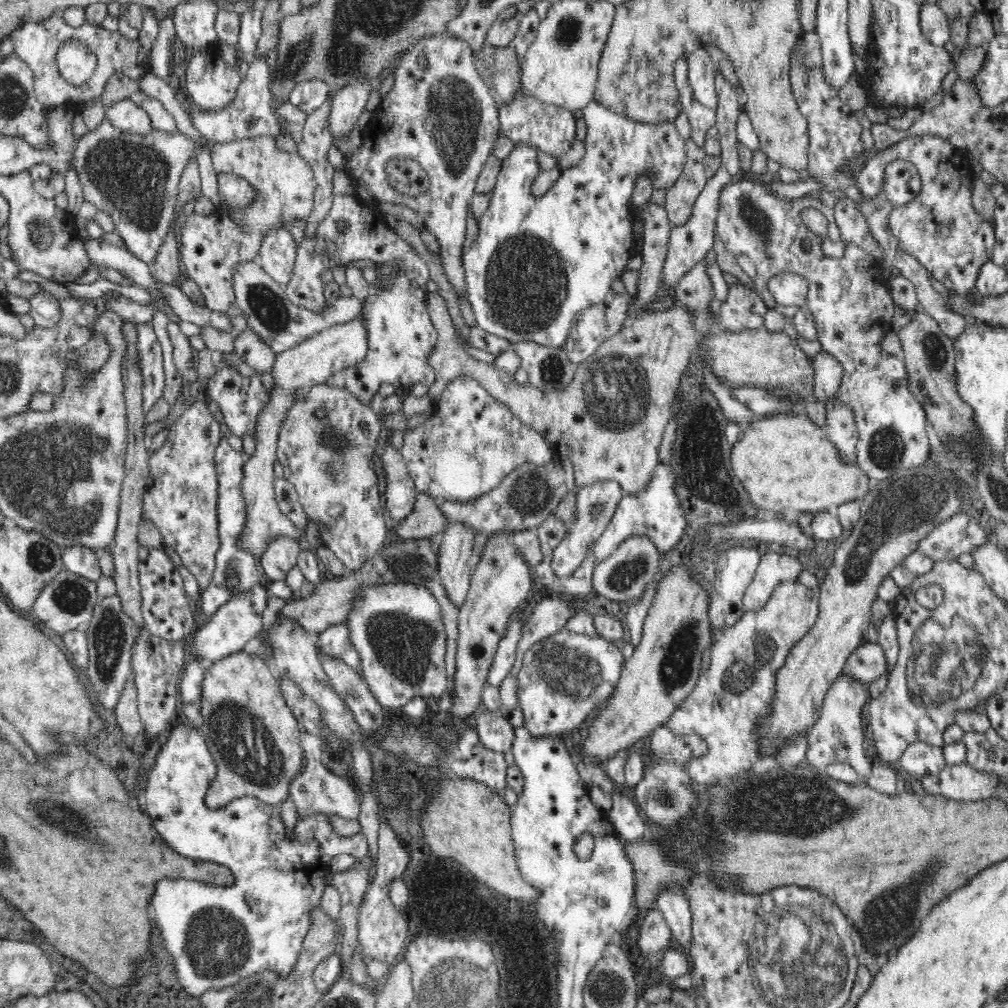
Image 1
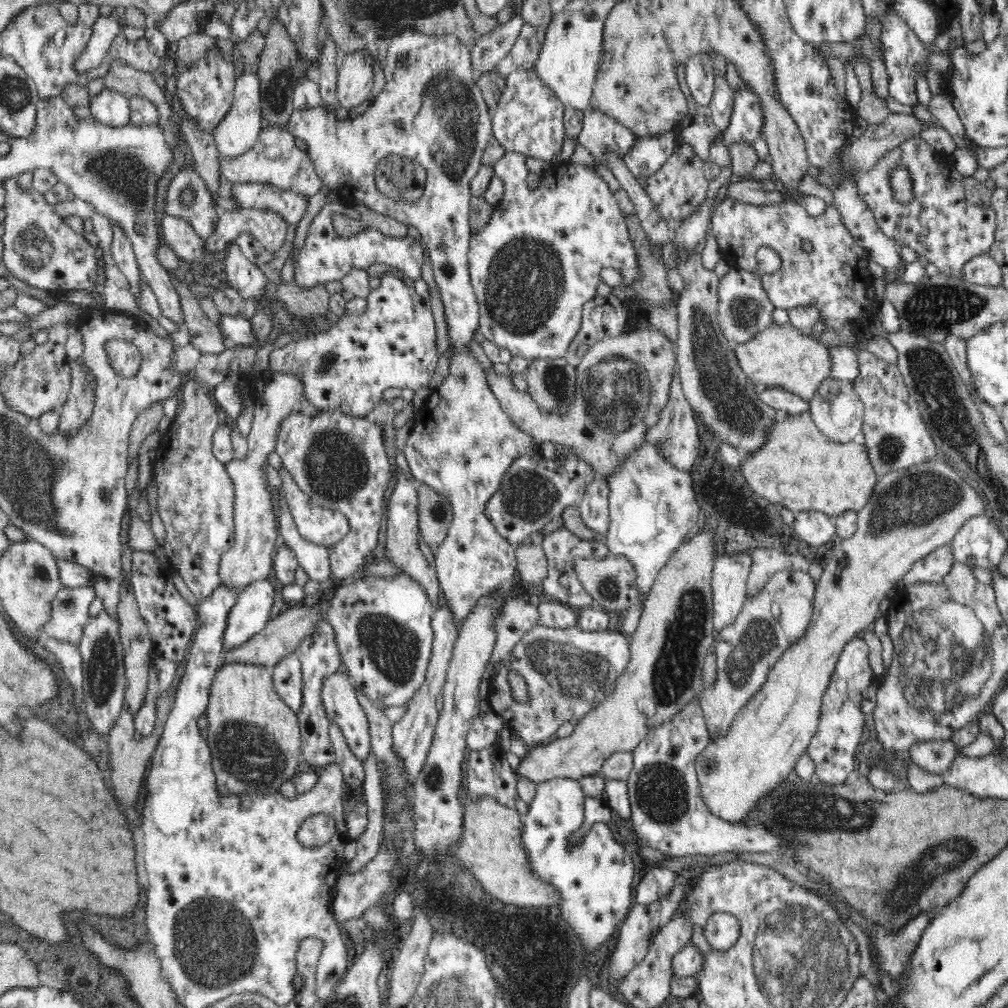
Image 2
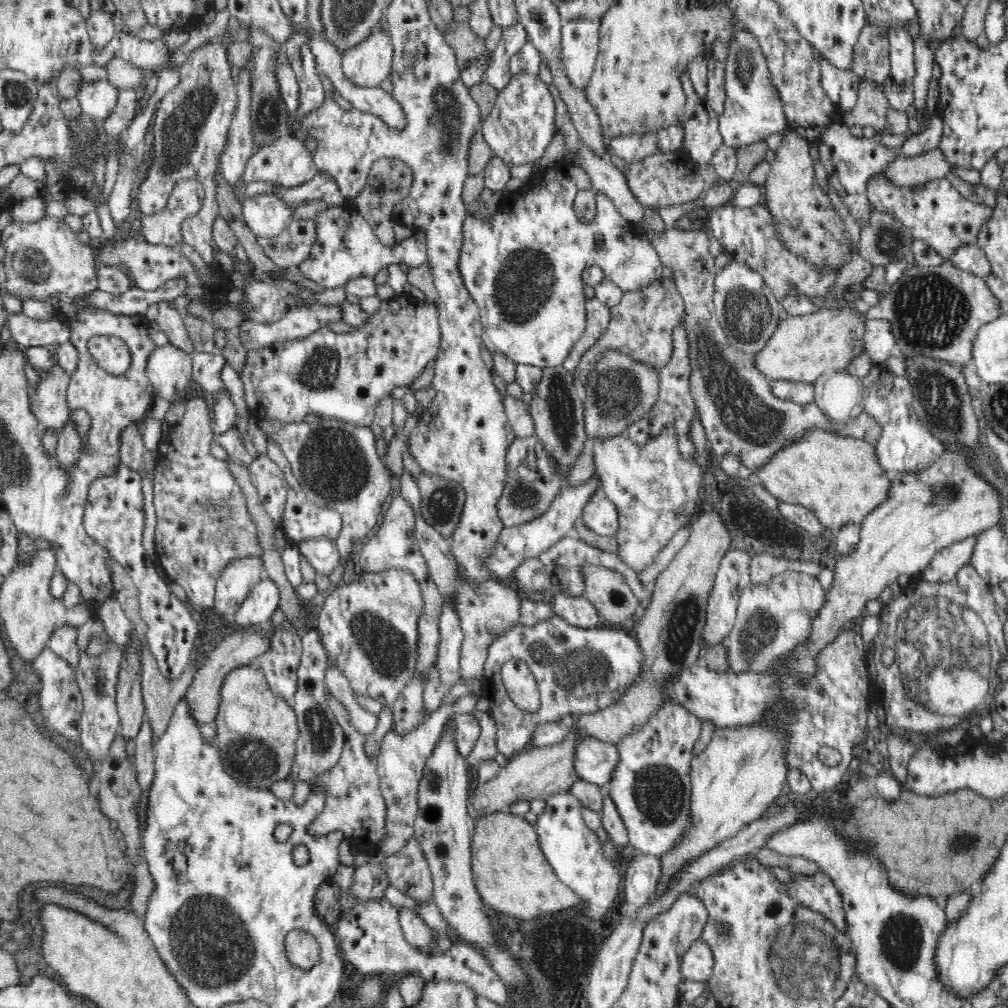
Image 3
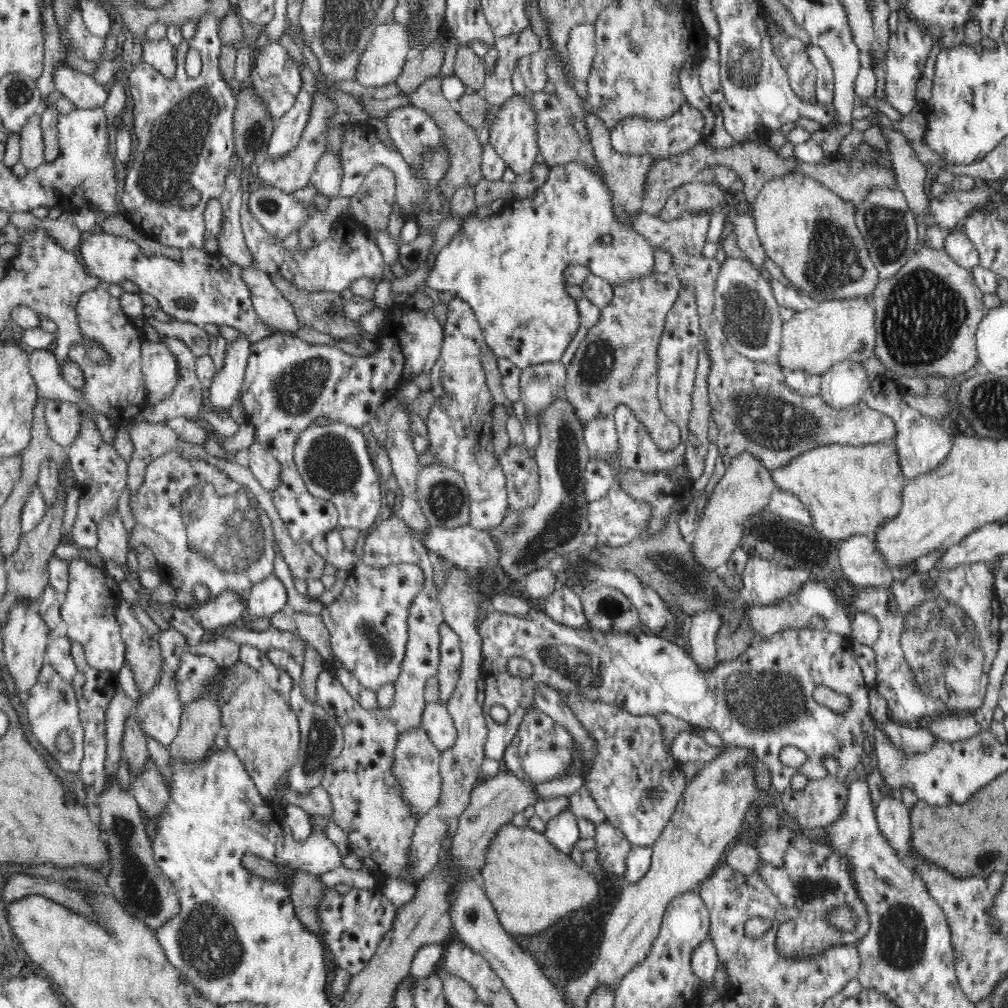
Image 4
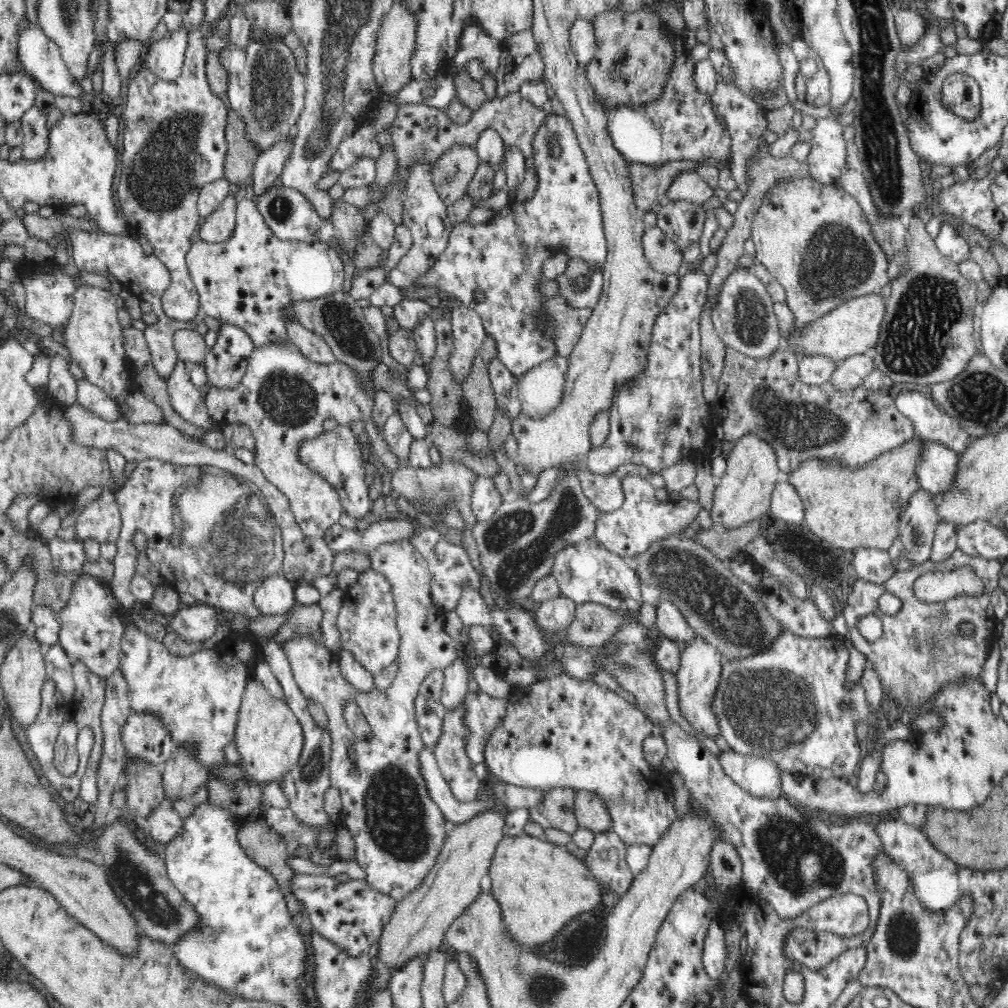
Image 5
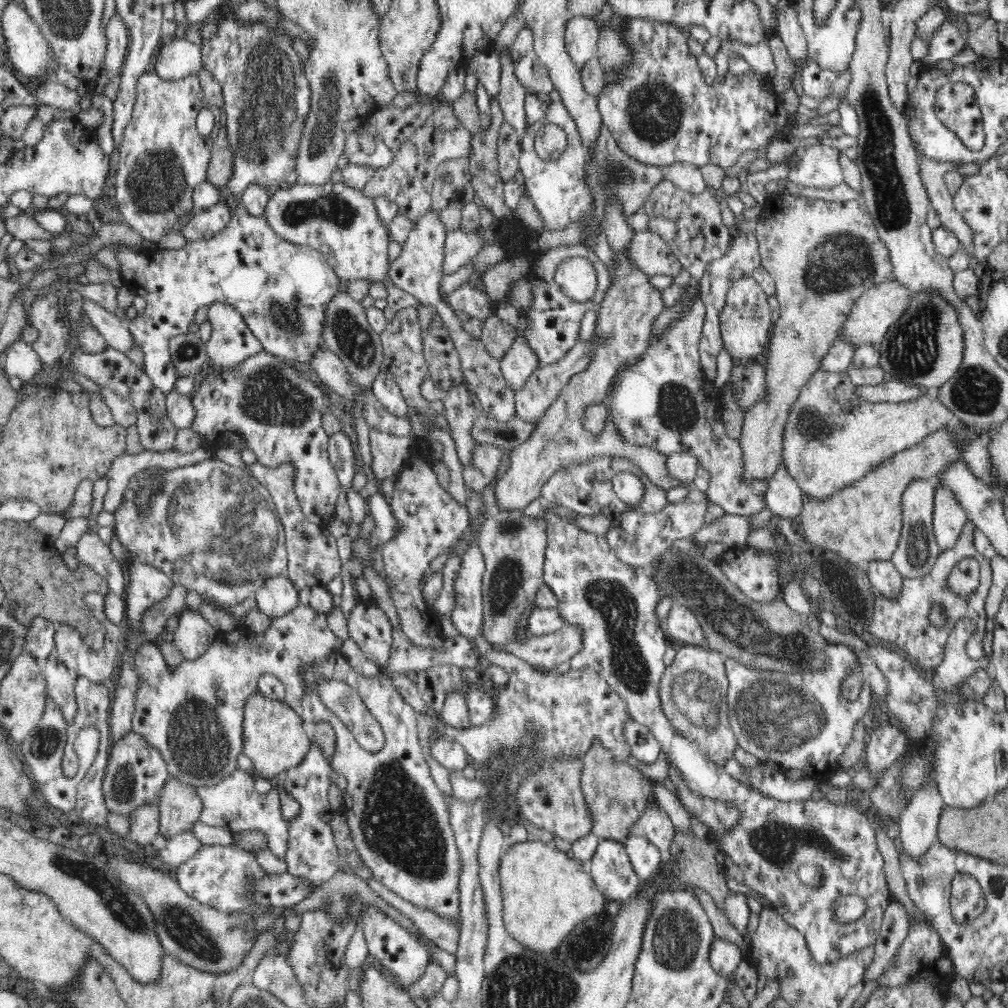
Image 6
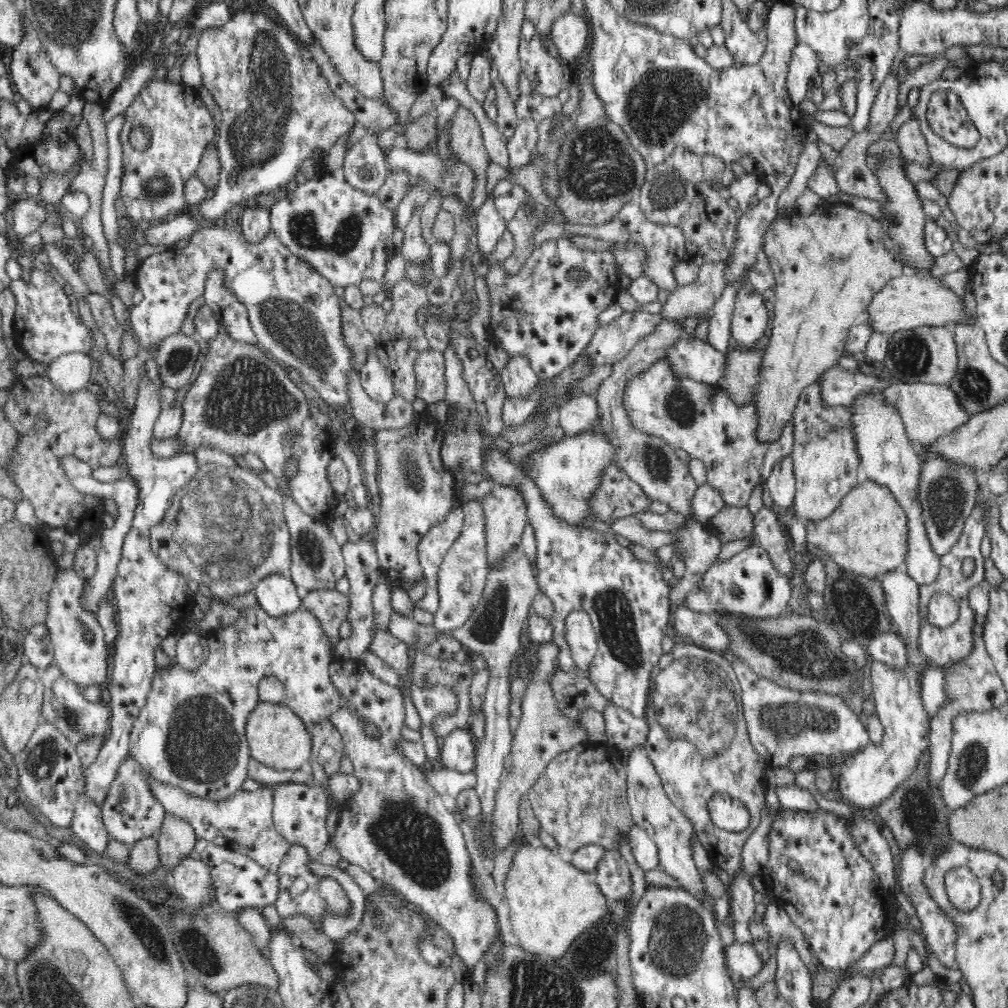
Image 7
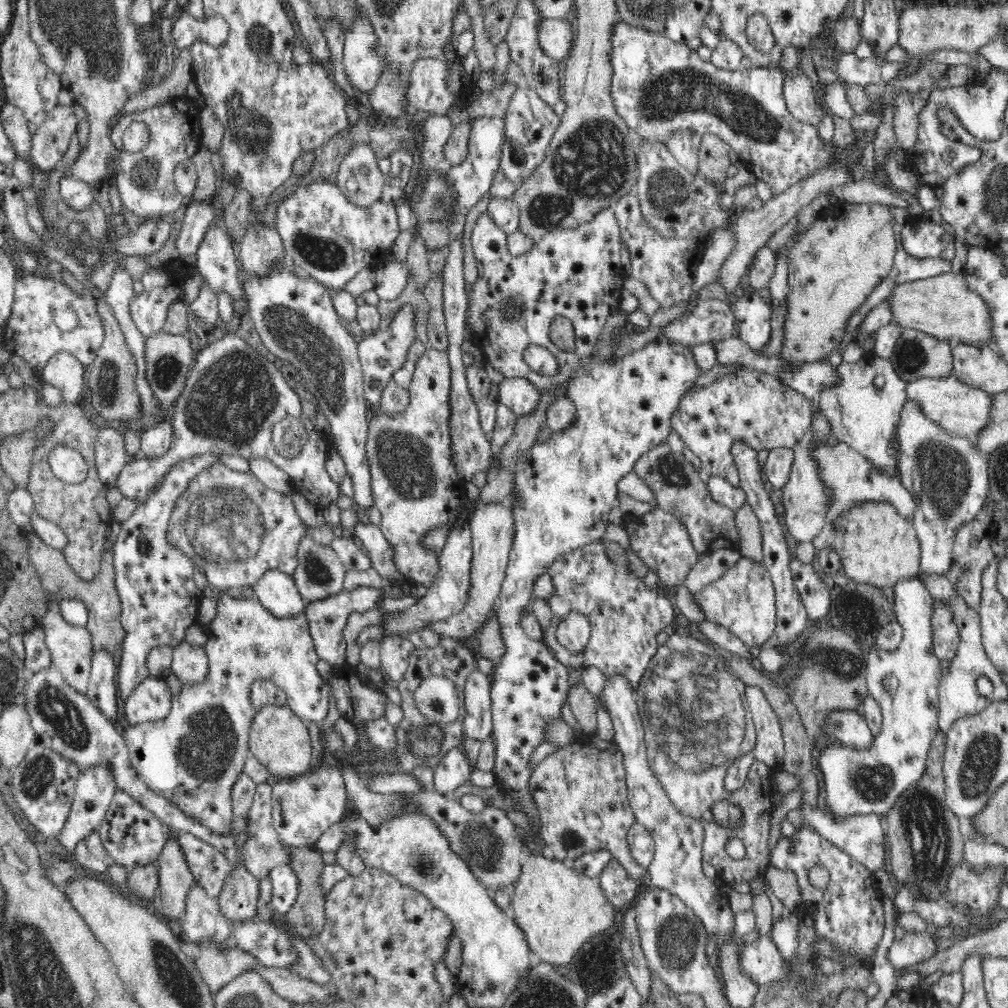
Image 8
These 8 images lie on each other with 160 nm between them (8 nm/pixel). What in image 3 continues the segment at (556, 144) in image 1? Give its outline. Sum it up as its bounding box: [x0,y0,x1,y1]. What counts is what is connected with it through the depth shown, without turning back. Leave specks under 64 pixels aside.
[480,72,555,165]

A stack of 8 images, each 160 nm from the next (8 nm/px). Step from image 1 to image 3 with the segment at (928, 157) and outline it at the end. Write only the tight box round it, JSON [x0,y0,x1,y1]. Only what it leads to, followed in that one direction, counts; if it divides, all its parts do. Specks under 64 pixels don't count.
[867,173,993,261]

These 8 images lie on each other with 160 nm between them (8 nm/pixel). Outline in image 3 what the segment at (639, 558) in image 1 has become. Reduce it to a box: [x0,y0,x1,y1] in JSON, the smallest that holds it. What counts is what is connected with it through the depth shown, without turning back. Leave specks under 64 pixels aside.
[581,563,639,628]

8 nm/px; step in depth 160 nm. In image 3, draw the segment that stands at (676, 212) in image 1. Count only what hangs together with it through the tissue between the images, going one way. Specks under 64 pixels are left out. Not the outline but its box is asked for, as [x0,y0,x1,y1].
[626,148,706,208]

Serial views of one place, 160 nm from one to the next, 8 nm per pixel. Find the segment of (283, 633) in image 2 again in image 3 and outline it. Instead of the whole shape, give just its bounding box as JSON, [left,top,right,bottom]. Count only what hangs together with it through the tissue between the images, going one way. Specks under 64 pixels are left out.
[183,624,274,728]

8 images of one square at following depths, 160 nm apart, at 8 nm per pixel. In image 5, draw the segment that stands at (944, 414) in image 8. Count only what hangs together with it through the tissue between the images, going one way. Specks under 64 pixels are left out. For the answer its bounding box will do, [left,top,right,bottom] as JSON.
[713,347,916,475]

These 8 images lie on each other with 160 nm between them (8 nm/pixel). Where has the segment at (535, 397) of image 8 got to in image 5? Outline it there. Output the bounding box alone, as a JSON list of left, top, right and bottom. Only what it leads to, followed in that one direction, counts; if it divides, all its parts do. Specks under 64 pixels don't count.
[412,112,607,378]

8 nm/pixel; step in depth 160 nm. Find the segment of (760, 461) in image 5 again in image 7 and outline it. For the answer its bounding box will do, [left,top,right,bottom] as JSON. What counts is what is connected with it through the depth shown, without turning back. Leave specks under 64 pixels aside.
[756,203,898,443]

